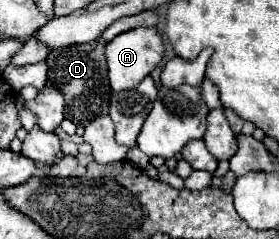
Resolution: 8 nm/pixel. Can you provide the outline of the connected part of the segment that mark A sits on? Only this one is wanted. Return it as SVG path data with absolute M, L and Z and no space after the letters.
M133 28L117 38L113 38L105 46L105 60L107 60L107 78L115 92L137 88L137 84L151 74L151 70L163 58L163 40L155 28Z

